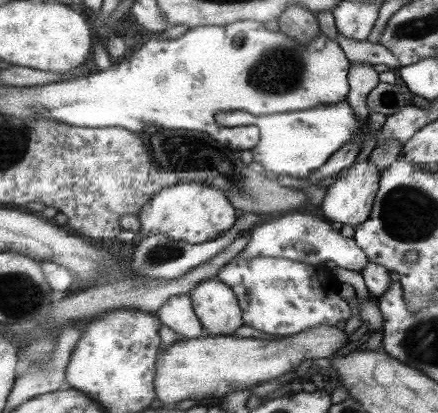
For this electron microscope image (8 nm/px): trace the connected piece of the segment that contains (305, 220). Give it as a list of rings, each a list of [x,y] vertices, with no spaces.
[[[301,213],[283,215],[281,219],[258,225],[249,232],[251,237],[247,241],[247,247],[237,255],[237,258],[267,256],[295,260],[296,262],[307,262],[311,265],[335,261],[337,267],[359,271],[360,273],[363,273],[363,268],[370,261],[366,252],[358,246],[356,239],[344,237],[339,230],[331,226],[331,222],[323,221],[317,216]]]

